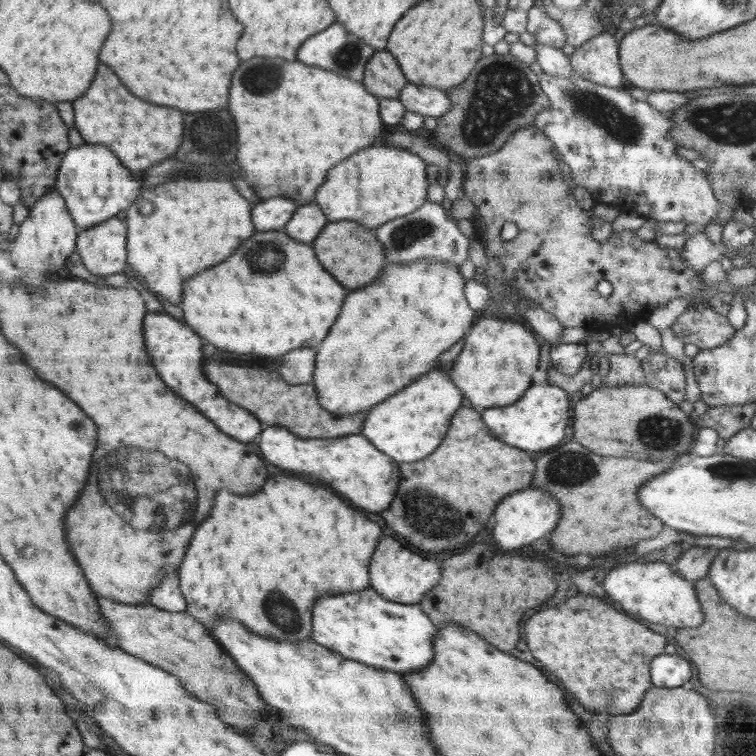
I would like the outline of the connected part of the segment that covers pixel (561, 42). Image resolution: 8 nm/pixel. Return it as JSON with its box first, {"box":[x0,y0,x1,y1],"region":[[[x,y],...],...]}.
{"box":[528,5,567,49],"region":[[[534,5],[528,11],[528,31],[536,42],[540,44],[552,45],[563,49],[567,45],[564,28],[557,20],[547,15],[545,9],[540,9]]]}

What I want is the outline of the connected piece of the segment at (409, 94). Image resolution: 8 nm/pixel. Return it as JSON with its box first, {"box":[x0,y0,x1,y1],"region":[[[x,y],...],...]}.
{"box":[397,83,452,118],"region":[[[407,83],[397,99],[406,107],[406,111],[438,118],[448,112],[448,108],[452,108],[452,101],[448,96],[446,91],[438,88]]]}

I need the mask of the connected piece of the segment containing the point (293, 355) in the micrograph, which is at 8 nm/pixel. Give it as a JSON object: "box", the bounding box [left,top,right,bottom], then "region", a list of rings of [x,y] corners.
{"box":[280,348,316,384],"region":[[[296,348],[282,356],[280,374],[282,380],[286,376],[288,384],[306,384],[312,382],[314,366],[316,366],[316,350],[314,348]]]}

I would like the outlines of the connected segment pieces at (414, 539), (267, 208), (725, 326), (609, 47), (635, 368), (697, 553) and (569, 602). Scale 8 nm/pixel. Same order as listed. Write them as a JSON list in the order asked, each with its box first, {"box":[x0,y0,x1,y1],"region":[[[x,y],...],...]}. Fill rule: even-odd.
[{"box":[382,408,535,552],"region":[[[460,408],[442,444],[420,462],[399,463],[398,492],[382,518],[412,552],[444,552],[470,542],[486,526],[502,498],[530,487],[535,461],[524,450],[500,442],[482,424],[480,412]],[[434,502],[440,512],[434,512]]]},{"box":[252,198,298,232],"region":[[[272,198],[256,204],[252,209],[252,222],[258,232],[278,231],[292,218],[298,210],[290,198]]]},{"box":[671,302,737,351],"region":[[[700,302],[688,305],[671,329],[684,344],[695,344],[701,351],[718,348],[737,331],[726,317],[714,312],[709,302]]]},{"box":[569,28,627,88],"region":[[[606,28],[574,49],[569,62],[582,78],[608,88],[627,86],[619,65],[619,35],[612,34]]]},{"box":[603,354,644,386],"region":[[[609,354],[608,374],[603,384],[611,386],[644,385],[644,371],[641,362],[634,355]]]},{"box":[671,546,719,582],"region":[[[702,546],[686,547],[671,570],[689,582],[701,580],[707,577],[710,565],[719,551],[718,548]]]},{"box":[525,594,666,717],"region":[[[576,594],[554,608],[534,614],[526,621],[525,630],[528,648],[532,652],[532,656],[538,662],[542,662],[542,666],[546,670],[550,670],[556,678],[560,678],[562,686],[566,690],[570,690],[574,694],[574,698],[586,710],[607,714],[610,717],[625,715],[638,708],[646,691],[653,686],[650,682],[650,674],[648,674],[650,660],[664,654],[664,646],[666,646],[666,637],[662,634],[652,632],[650,628],[638,624],[636,620],[624,616],[622,612],[616,612],[614,608],[610,608],[610,605],[606,606],[600,598],[584,594]],[[620,638],[626,638],[626,640],[630,640],[630,644],[636,646],[634,652],[630,652],[630,650],[624,652],[624,654],[630,654],[624,660],[620,660],[618,652],[616,652],[618,650],[616,640],[620,640]]]}]

